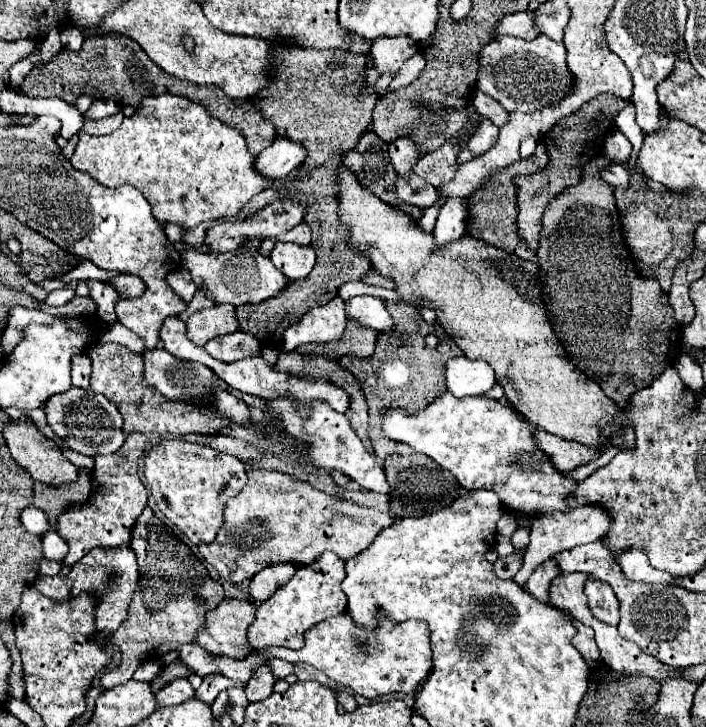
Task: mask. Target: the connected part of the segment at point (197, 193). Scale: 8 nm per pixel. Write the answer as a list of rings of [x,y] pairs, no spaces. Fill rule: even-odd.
[[[164,93],[158,97],[142,99],[134,115],[124,117],[122,127],[114,133],[94,137],[86,131],[80,131],[78,137],[80,141],[70,159],[72,167],[82,173],[88,173],[94,181],[98,181],[104,187],[136,187],[152,205],[152,215],[156,217],[156,221],[164,225],[176,223],[184,229],[190,229],[202,221],[234,217],[256,193],[270,187],[270,181],[266,181],[262,175],[254,171],[254,157],[248,153],[244,137],[236,129],[224,125],[222,121],[212,117],[204,107],[186,97]]]

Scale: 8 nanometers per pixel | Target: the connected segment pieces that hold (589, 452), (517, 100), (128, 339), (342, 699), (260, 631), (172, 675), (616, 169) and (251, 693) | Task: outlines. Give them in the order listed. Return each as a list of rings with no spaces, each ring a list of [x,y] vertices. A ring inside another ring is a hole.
[[[536,425],[532,429],[534,429],[536,441],[538,441],[538,447],[550,455],[552,463],[562,473],[570,473],[582,465],[588,465],[602,455],[602,451],[598,451],[598,449],[586,447],[586,445],[576,443],[576,441],[560,439],[560,437],[556,437],[556,435],[552,435],[552,433],[536,427]]]
[[[540,35],[534,41],[516,37],[490,41],[484,45],[478,63],[480,67],[476,87],[494,97],[508,113],[528,113],[540,107],[550,107],[572,93],[574,79],[572,73],[568,73],[566,47],[564,43],[556,43],[546,35]]]
[[[118,321],[100,335],[100,343],[120,343],[120,345],[126,345],[128,349],[132,349],[134,353],[144,351],[144,339],[140,339],[140,335],[136,335],[134,331],[128,331]]]
[[[334,689],[334,693],[336,693],[336,699],[338,699],[338,703],[344,707],[344,711],[354,711],[356,707],[358,707],[358,703],[356,703],[356,699],[350,695],[350,693],[342,693],[340,689]]]
[[[326,551],[314,563],[300,567],[288,583],[284,583],[270,599],[258,605],[256,619],[248,629],[248,641],[252,649],[262,649],[270,645],[300,649],[304,645],[304,633],[312,625],[346,611],[346,595],[340,589],[342,579],[344,561],[332,555],[332,551]]]
[[[174,661],[174,663],[170,663],[170,665],[166,665],[166,667],[160,669],[160,675],[150,683],[150,687],[152,687],[152,691],[156,693],[156,691],[160,691],[164,685],[168,685],[170,681],[174,681],[174,679],[178,679],[178,677],[190,677],[190,673],[192,673],[192,671],[188,671],[188,667],[184,667],[180,661]]]
[[[610,165],[610,167],[606,167],[606,169],[602,169],[602,179],[606,181],[606,183],[610,183],[610,185],[614,185],[614,187],[624,187],[624,185],[628,185],[628,179],[630,179],[630,173],[628,173],[628,169],[624,167],[624,165]]]
[[[256,671],[254,677],[250,679],[250,683],[244,687],[244,691],[246,691],[246,697],[248,697],[250,703],[262,701],[262,699],[270,697],[270,693],[272,693],[272,681],[270,681],[270,677],[264,677],[264,675],[258,677],[258,671]]]

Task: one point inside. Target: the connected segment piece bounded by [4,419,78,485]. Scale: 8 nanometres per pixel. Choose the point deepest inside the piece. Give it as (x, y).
(41, 457)

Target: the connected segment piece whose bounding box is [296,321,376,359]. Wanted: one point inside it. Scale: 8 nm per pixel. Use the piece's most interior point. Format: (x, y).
(360, 342)

